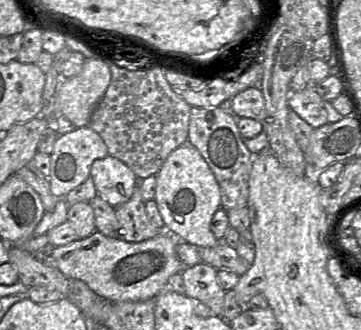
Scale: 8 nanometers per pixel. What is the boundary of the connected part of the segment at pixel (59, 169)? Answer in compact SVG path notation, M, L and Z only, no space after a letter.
M90 127L75 128L72 132L59 135L50 154L50 189L58 199L65 199L67 194L90 177L92 163L108 155L103 139Z

